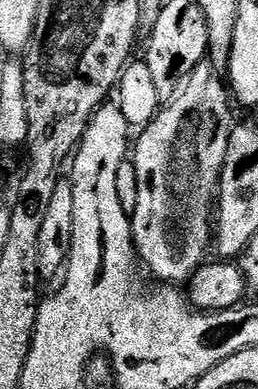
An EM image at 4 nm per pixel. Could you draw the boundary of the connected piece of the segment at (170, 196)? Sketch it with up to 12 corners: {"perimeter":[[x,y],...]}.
{"perimeter":[[199,63],[139,132],[132,240],[153,280],[184,285],[214,113],[230,91]]}

